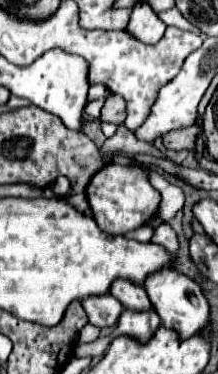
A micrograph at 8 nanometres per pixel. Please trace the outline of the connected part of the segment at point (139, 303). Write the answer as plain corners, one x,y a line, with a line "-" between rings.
117,279
117,283
113,283
109,293
129,311
149,311
151,309
151,301
149,301
145,289
135,287
125,279

